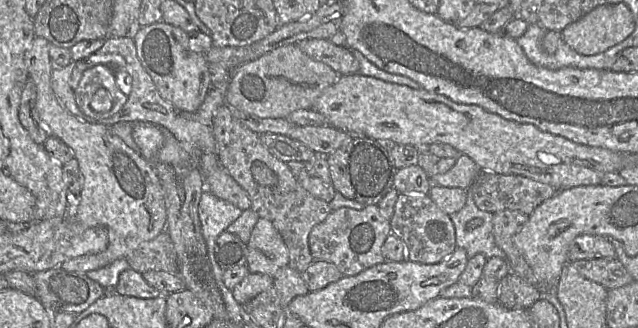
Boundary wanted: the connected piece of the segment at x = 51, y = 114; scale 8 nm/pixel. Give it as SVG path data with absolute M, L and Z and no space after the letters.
M36 36L25 53L24 61L28 79L36 86L36 110L41 122L50 135L62 140L73 151L83 175L75 220L86 227L102 227L108 234L108 245L102 252L69 259L59 266L66 271L87 273L125 258L141 244L165 231L165 189L154 166L113 134L110 127L85 122L58 101L51 88L54 65L49 56L49 45L46 39Z

